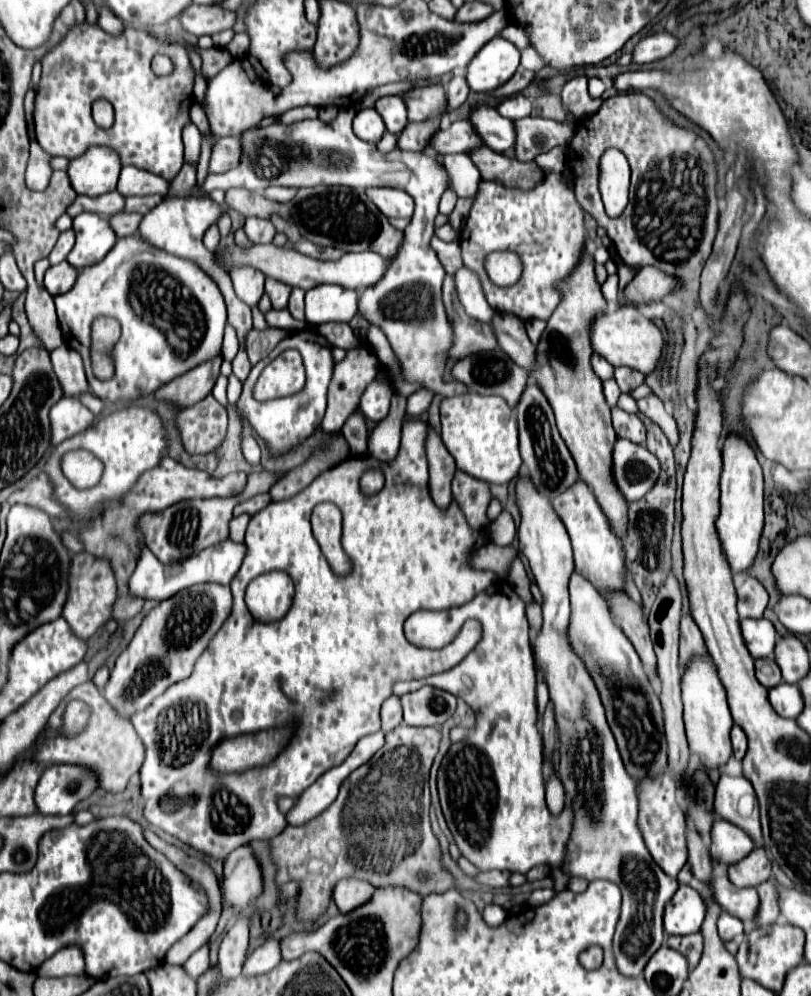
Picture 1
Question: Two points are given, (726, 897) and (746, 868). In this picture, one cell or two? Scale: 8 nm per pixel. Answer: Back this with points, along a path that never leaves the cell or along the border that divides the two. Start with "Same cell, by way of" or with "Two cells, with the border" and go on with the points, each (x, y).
Two cells, with the border (724, 872), (728, 875), (729, 881), (733, 883), (735, 887), (756, 888)

